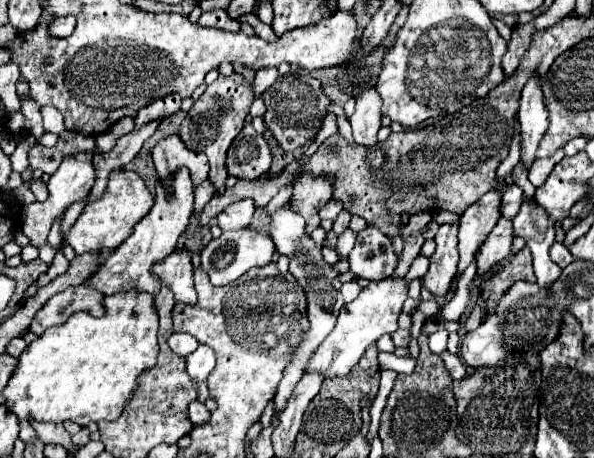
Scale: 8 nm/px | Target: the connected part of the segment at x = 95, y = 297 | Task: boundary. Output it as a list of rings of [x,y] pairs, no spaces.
[[[89,285],[69,287],[57,295],[53,295],[53,299],[49,299],[49,303],[45,303],[45,307],[35,315],[35,319],[31,323],[31,331],[39,337],[45,333],[47,327],[65,323],[75,311],[89,311],[91,315],[101,315],[101,311],[103,311],[101,299],[103,299],[103,295]]]

